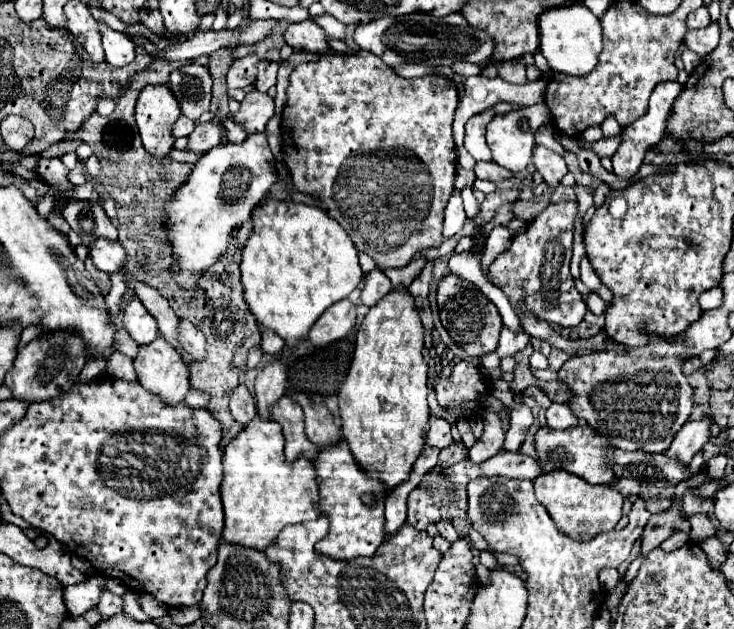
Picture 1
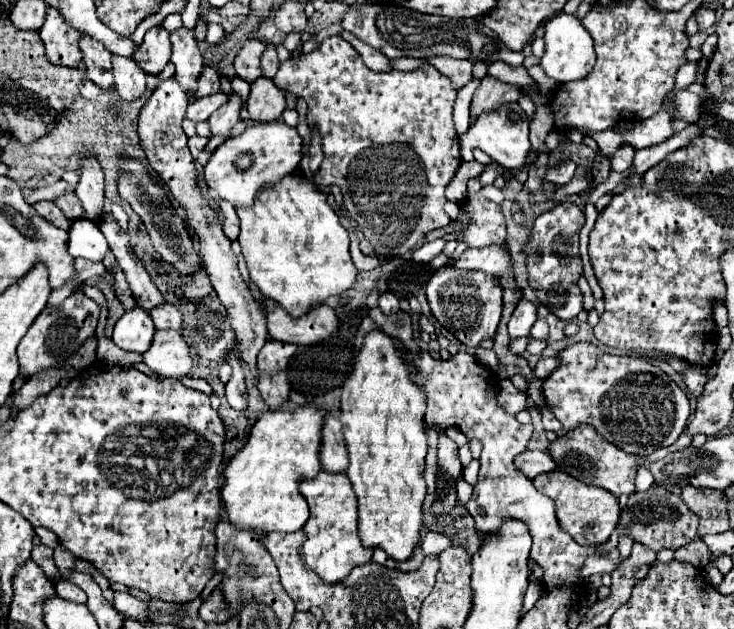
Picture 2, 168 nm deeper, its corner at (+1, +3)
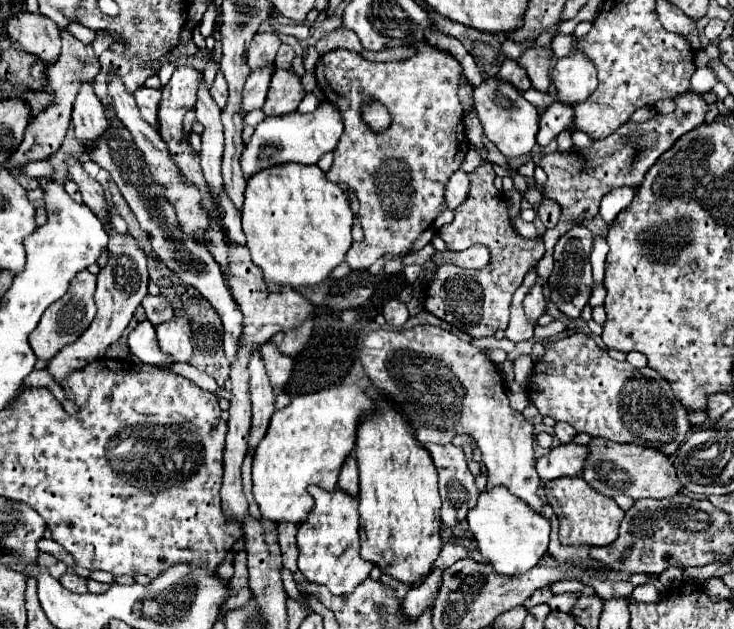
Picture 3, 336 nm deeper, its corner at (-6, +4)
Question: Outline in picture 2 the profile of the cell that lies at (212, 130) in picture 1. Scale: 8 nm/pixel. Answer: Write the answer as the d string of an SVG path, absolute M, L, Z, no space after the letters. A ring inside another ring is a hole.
M232 94L230 102L220 106L210 118L210 132L212 136L230 136L230 130L234 128L234 124L240 120L240 98Z

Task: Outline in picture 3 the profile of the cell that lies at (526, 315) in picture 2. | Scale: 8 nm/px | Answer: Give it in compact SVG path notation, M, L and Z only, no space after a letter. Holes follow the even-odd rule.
M685 93L677 97L677 109L669 115L655 115L645 123L625 123L619 127L613 135L595 141L589 149L579 149L571 147L569 151L555 151L549 155L539 157L537 165L547 173L547 183L543 189L543 197L555 201L561 207L561 217L559 223L553 229L547 229L543 233L543 243L545 243L545 255L537 263L537 281L535 285L527 291L523 299L523 309L525 315L529 317L531 323L537 323L537 319L545 313L545 299L543 299L543 283L547 283L551 271L553 271L553 247L559 241L561 235L569 231L569 227L581 225L581 219L593 219L599 213L599 203L601 199L613 191L615 187L639 187L645 173L653 167L653 163L687 131L693 127L699 127L705 121L709 105L693 95Z

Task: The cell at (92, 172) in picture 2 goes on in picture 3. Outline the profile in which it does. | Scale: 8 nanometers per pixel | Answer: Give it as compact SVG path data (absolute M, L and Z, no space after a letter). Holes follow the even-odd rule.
M93 79L85 81L79 89L77 101L73 105L73 123L79 143L85 143L85 139L97 139L97 135L109 127L105 109L93 91Z

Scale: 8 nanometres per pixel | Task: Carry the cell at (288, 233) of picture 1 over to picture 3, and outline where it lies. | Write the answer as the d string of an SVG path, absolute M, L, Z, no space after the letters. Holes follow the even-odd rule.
M283 163L263 169L257 175L251 175L247 181L243 231L247 235L251 259L257 267L261 267L271 291L277 291L279 285L307 287L325 281L329 273L345 259L345 253L351 247L351 227L353 213L343 189L337 183L331 183L317 165Z

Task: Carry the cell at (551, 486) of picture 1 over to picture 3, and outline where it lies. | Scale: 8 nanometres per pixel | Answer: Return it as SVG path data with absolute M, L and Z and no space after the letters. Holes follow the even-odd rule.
M561 477L545 483L545 493L549 505L553 507L559 519L559 541L561 545L589 545L603 547L617 539L619 525L625 517L625 511L611 499L597 493L583 477Z

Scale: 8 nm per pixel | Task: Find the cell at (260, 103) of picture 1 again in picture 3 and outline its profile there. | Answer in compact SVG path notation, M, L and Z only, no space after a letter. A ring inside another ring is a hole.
M275 69L271 87L265 101L265 115L287 115L297 111L301 99L305 97L301 77L295 75L291 69Z

